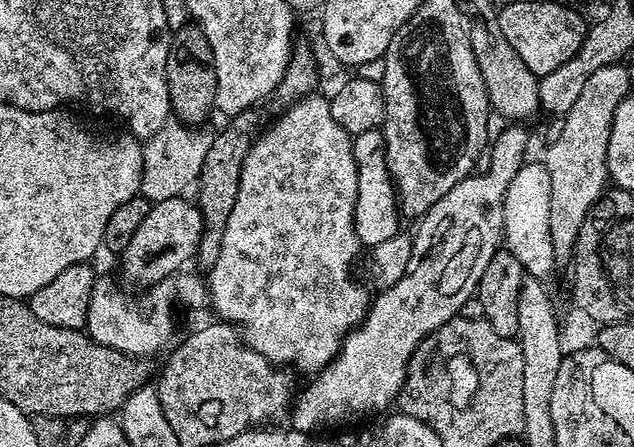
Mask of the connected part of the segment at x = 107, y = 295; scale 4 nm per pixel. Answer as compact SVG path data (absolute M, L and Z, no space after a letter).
M178 274L173 280L152 284L141 299L117 289L113 280L101 276L94 280L88 303L86 332L97 343L129 355L149 357L169 337L173 329L173 303L178 299L187 305L201 305L208 300L206 282L195 275Z

